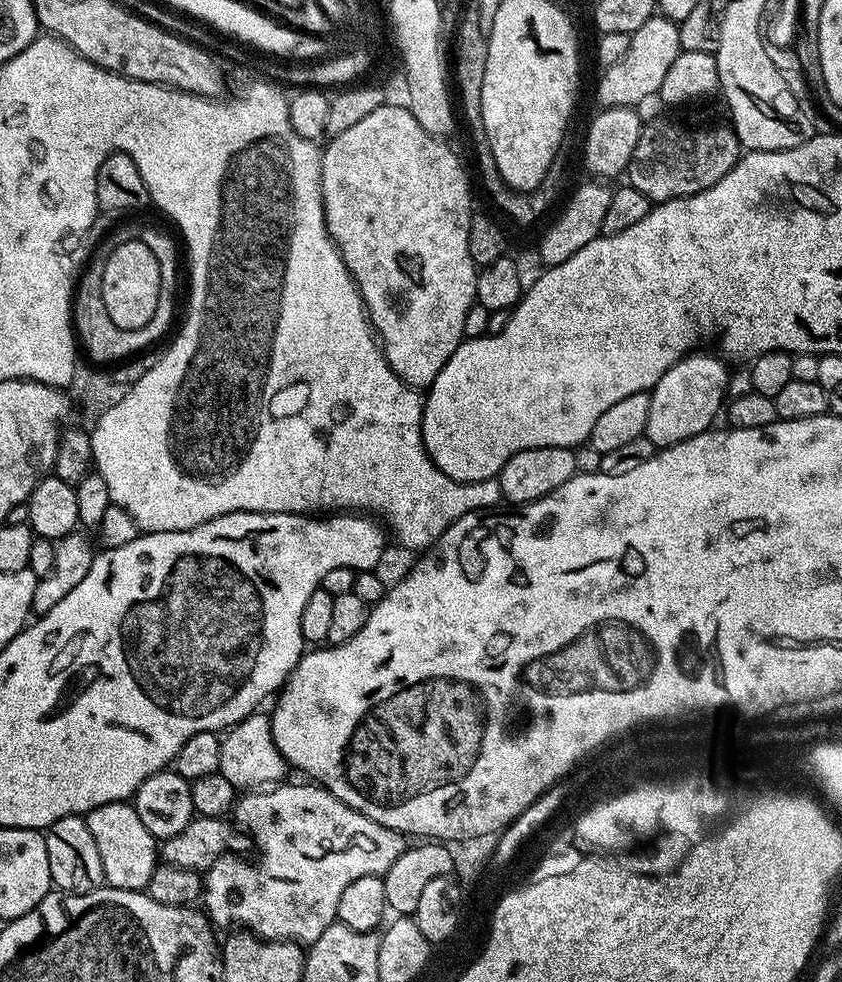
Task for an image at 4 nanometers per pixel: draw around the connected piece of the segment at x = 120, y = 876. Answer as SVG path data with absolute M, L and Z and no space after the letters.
M119 800L98 806L86 814L90 834L94 834L94 846L98 846L98 858L102 858L104 884L131 892L147 889L158 863L158 841L142 826L135 807Z

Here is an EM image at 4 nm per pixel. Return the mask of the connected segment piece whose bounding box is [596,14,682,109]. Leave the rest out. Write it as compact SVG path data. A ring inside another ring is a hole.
M655 15L650 22L645 22L640 29L634 30L630 36L630 47L626 54L614 62L614 66L603 69L599 74L600 81L596 84L596 96L600 99L599 107L636 108L643 100L657 95L670 70L674 58L682 51L680 46L680 25L677 21L667 20L665 16Z

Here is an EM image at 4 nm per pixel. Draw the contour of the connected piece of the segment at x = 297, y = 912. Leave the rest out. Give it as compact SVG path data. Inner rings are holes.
M315 782L288 783L277 783L267 790L252 790L237 799L235 823L256 839L260 857L253 864L247 864L237 854L218 857L202 876L202 908L217 929L247 929L264 940L290 940L310 946L322 938L322 930L337 923L342 890L358 878L383 876L404 853L406 837L374 822L374 818L366 818L366 814L358 814L358 810L346 806L346 802Z

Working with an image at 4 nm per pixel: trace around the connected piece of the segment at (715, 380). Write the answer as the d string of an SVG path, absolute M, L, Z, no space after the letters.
M716 354L713 356L696 355L683 356L674 366L670 366L670 370L666 370L666 374L662 374L662 378L658 378L656 385L650 390L650 418L646 418L644 435L650 438L650 442L654 442L658 450L674 446L678 442L686 442L686 438L694 438L698 434L709 431L715 425L712 423L715 422L716 415L719 412L721 415L725 407L728 396L729 365Z

